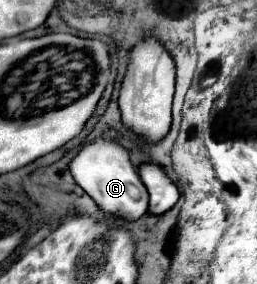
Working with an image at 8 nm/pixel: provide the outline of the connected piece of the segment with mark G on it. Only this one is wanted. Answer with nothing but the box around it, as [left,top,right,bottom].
[71,141,147,221]

